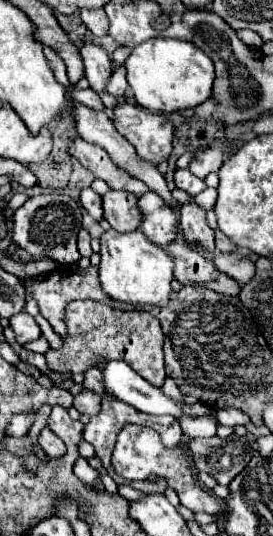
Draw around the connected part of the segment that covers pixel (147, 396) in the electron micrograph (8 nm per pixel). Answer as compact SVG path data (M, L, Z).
M111 360L111 362L107 364L107 368L103 370L103 384L105 384L105 388L107 388L113 396L117 396L119 400L131 404L133 408L137 408L137 410L141 410L141 412L145 412L145 414L155 414L155 416L159 416L159 414L171 414L171 416L175 416L175 418L183 418L183 416L201 418L201 416L205 416L205 414L211 412L211 406L205 406L203 402L195 402L195 404L175 402L173 398L165 396L161 388L149 384L145 378L141 378L131 366L127 366L127 364L121 362L121 360L119 360L119 362L113 362L113 360Z

